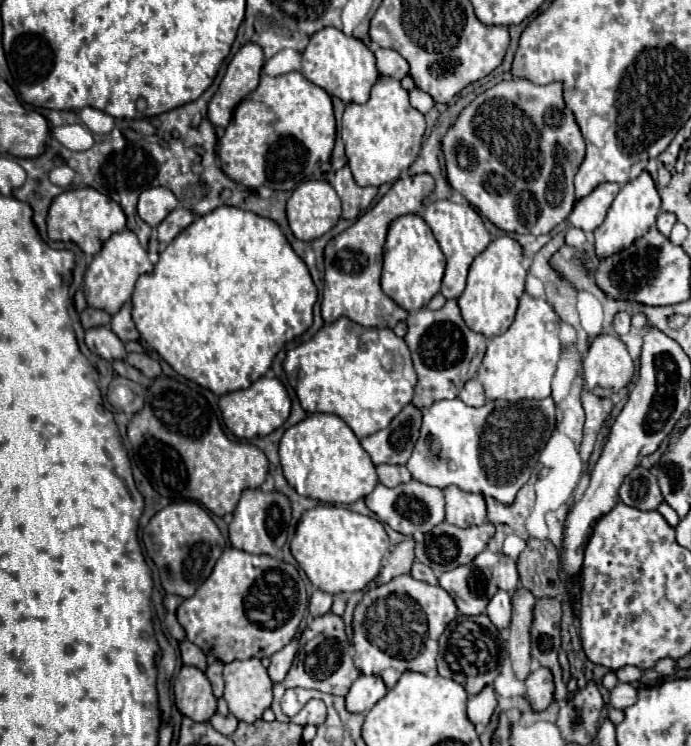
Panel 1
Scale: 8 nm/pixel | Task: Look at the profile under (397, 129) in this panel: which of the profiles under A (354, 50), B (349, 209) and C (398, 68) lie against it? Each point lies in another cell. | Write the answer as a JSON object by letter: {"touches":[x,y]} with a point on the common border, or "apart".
{"A":{"touches":[368,97]},"B":{"touches":[356,183]},"C":{"touches":[390,76]}}

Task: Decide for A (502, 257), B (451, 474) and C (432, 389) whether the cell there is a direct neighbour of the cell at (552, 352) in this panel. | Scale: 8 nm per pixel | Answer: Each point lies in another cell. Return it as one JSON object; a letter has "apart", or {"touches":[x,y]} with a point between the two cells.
{"A":{"touches":[511,322]},"B":{"touches":[518,400]},"C":{"touches":[482,359]}}

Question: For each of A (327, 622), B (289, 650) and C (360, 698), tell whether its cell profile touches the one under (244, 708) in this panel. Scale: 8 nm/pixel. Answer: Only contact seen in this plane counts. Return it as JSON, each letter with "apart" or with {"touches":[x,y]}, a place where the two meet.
{"A":{"touches":[273,695]},"B":{"touches":[269,676]},"C":"apart"}

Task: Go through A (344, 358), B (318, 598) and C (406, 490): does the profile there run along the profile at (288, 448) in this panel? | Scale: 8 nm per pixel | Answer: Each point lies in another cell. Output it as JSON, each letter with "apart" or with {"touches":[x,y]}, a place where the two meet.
{"A":{"touches":[341,419]},"B":"apart","C":{"touches":[372,491]}}

